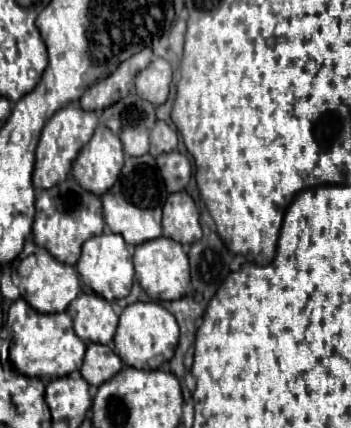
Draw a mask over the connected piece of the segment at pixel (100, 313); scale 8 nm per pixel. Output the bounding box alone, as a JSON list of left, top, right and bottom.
[68,293,118,345]

